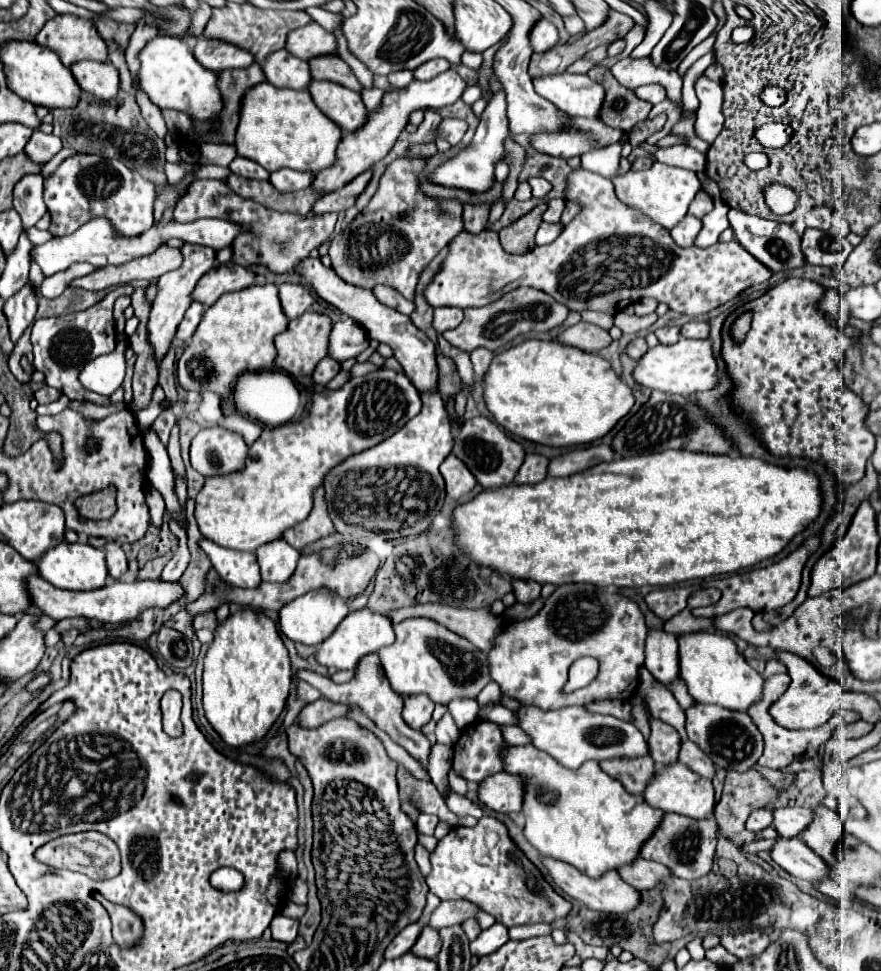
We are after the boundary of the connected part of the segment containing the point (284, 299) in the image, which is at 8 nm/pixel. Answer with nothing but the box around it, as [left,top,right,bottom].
[280,284,314,320]

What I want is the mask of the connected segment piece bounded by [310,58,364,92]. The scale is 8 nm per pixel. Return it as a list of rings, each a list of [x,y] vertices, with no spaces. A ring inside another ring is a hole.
[[[314,58],[312,62],[312,78],[314,80],[328,80],[340,86],[348,86],[350,90],[362,92],[364,86],[358,82],[350,66],[342,58]]]

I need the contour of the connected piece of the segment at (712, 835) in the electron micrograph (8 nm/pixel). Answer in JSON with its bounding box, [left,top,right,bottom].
[640,814,720,880]

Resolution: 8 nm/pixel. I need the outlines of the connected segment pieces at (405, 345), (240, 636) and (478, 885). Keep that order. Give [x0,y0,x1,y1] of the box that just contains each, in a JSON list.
[[294,256,438,394],[204,610,292,746],[426,816,572,928]]

